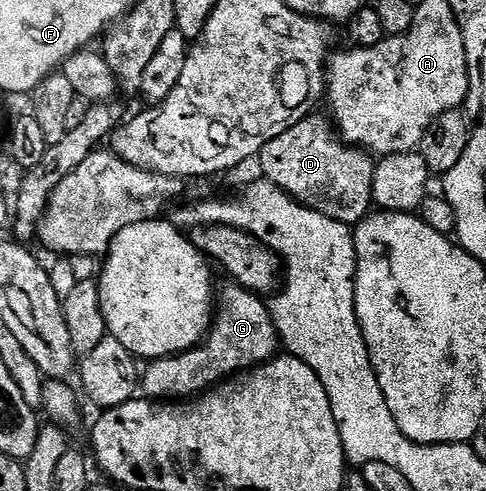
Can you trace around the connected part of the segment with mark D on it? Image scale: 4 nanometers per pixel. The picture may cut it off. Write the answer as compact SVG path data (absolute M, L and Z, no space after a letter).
M304 117L277 135L277 139L265 143L257 164L263 168L262 176L266 180L284 189L300 205L308 205L321 215L329 215L329 219L354 227L372 212L377 161L366 149L348 145L333 128L332 122L324 117Z

